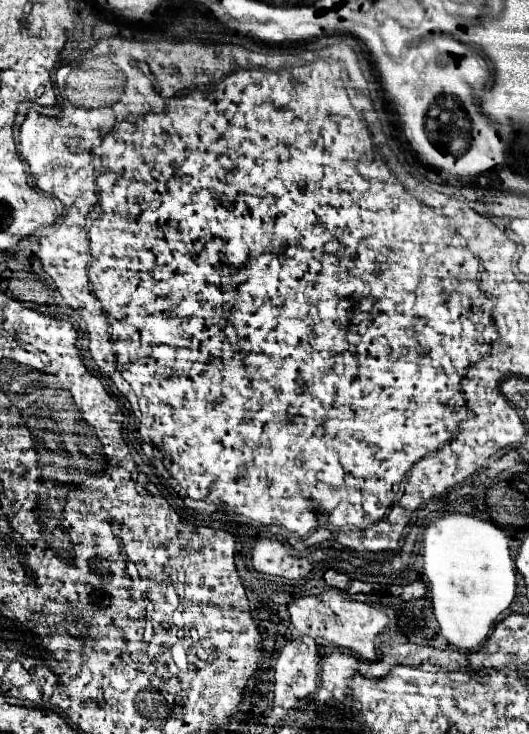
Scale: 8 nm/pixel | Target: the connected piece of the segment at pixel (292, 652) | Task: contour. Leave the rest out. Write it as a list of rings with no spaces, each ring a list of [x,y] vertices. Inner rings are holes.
[[[310,636],[286,642],[274,666],[274,704],[286,710],[318,688],[318,644]]]

